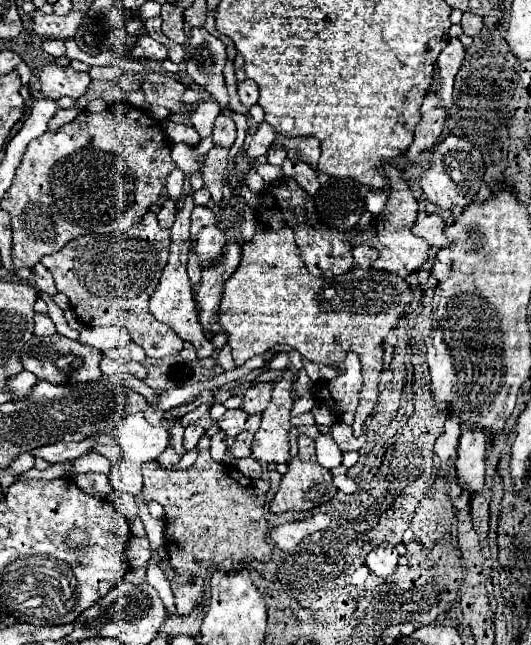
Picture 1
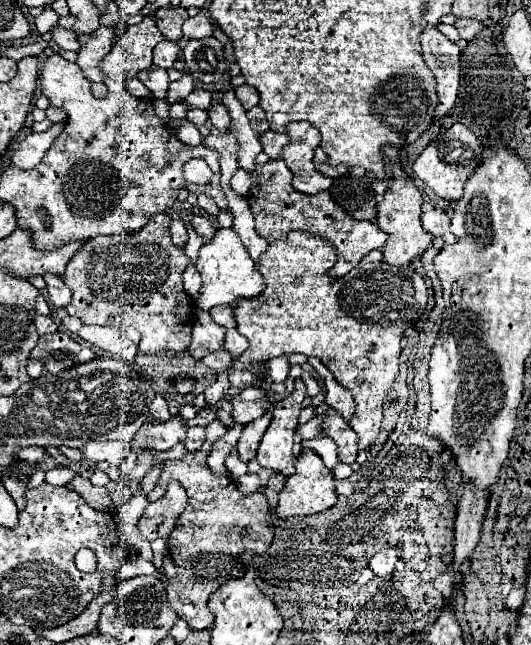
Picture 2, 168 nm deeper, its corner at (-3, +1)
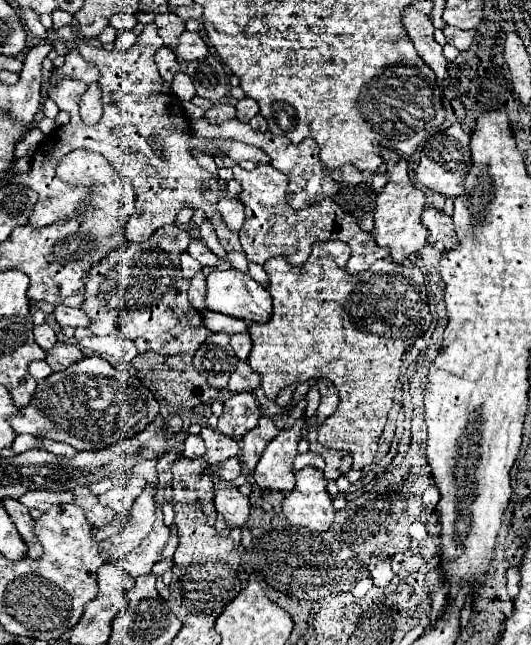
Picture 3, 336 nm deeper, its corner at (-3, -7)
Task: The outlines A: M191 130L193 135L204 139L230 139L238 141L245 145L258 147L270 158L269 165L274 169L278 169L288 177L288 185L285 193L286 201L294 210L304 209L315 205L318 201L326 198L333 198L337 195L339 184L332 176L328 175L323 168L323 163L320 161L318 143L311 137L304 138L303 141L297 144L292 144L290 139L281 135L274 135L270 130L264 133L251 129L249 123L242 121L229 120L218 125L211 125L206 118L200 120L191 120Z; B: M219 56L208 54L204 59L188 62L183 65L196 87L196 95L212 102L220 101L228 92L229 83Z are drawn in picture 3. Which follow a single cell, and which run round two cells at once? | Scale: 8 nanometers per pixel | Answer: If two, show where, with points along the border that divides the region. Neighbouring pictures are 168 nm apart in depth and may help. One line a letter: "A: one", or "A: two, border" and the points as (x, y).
A: one
B: one

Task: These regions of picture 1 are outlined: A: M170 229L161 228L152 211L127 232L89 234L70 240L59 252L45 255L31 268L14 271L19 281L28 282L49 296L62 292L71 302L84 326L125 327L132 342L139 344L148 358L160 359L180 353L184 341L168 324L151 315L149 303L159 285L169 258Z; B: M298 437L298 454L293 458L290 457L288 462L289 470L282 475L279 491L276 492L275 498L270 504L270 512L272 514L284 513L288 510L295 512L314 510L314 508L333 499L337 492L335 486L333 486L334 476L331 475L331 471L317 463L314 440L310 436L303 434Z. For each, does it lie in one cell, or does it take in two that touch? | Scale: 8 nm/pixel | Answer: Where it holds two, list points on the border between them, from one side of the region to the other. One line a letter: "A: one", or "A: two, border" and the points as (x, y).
A: two, border (41, 261), (42, 265), (51, 274), (57, 291)
B: one

